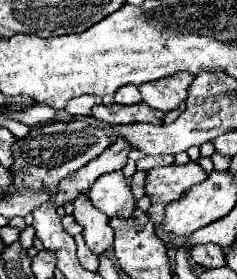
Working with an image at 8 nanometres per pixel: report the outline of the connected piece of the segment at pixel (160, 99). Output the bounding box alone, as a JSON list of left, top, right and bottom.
[139,73,193,111]

